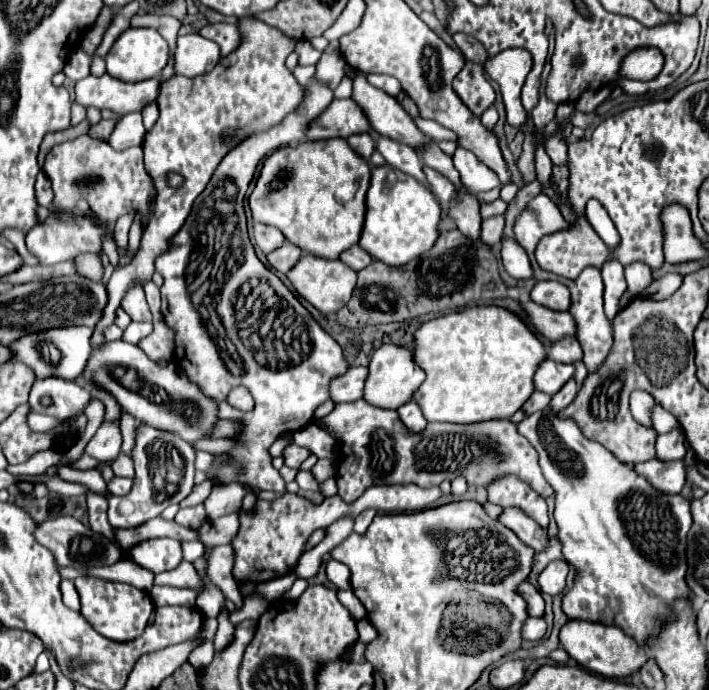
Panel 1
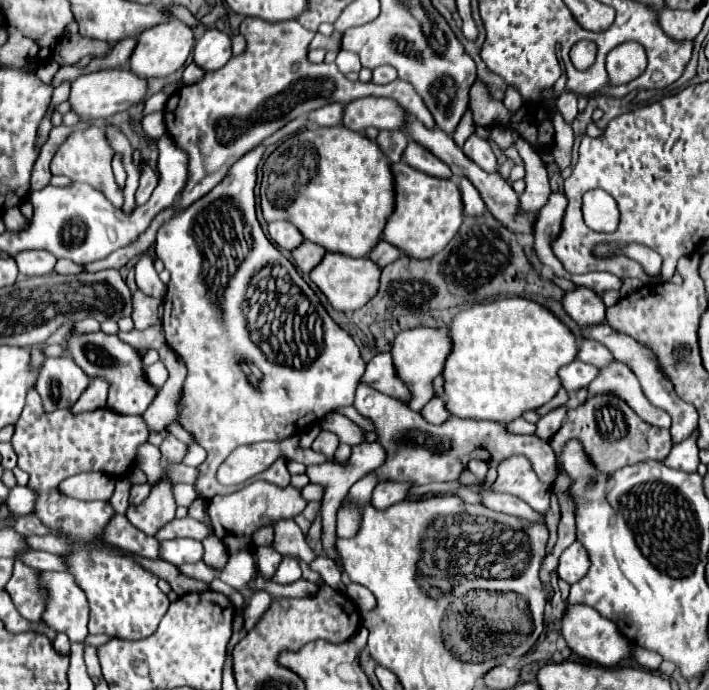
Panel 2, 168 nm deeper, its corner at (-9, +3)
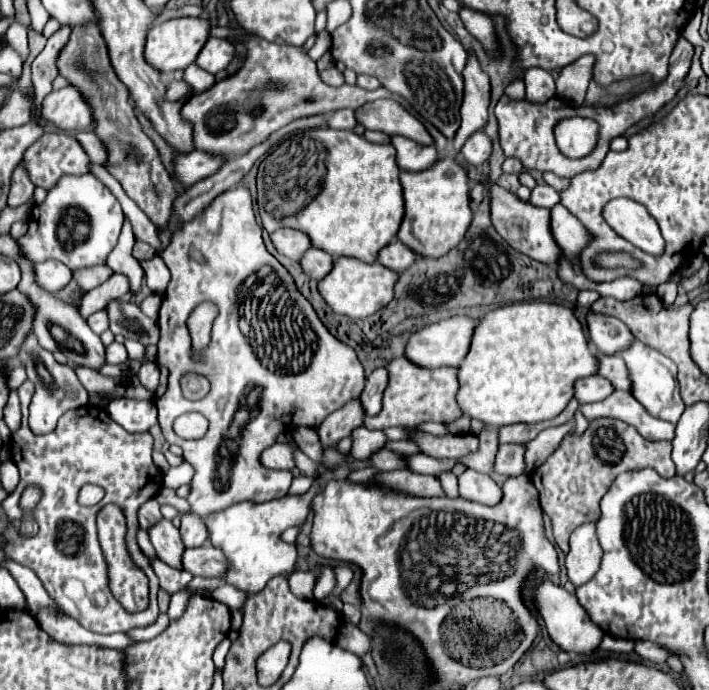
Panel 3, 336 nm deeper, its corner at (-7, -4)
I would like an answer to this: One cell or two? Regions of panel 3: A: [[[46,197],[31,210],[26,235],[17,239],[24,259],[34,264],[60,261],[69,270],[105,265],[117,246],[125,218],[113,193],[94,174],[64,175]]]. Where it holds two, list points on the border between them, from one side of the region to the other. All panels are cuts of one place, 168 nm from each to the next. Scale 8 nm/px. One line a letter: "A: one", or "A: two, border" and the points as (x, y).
A: one

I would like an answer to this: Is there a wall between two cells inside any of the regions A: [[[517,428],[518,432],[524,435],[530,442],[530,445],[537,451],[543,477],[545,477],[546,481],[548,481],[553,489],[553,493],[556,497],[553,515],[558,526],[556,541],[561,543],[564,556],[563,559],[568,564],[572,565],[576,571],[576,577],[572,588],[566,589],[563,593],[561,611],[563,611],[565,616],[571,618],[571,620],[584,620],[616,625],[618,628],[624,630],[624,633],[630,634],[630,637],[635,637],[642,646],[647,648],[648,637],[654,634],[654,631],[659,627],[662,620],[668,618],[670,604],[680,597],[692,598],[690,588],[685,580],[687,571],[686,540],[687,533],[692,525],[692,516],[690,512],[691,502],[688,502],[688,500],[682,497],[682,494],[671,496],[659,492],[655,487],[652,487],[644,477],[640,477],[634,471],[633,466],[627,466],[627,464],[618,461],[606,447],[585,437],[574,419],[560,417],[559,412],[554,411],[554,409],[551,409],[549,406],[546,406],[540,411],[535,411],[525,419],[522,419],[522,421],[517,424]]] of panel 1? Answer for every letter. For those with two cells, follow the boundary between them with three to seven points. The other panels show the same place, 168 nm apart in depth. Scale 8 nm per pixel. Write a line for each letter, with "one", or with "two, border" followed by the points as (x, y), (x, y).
A: one

